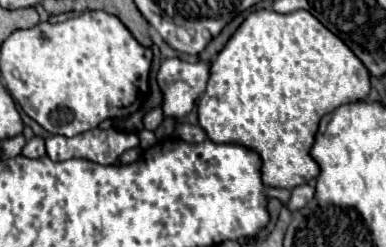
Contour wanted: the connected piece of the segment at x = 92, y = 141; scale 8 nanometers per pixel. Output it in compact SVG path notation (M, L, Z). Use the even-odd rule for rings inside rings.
M93 128L73 138L65 136L49 136L45 138L47 156L53 162L63 162L71 158L85 158L95 164L115 164L125 150L137 146L137 134L133 132L119 132L115 128L101 130Z

